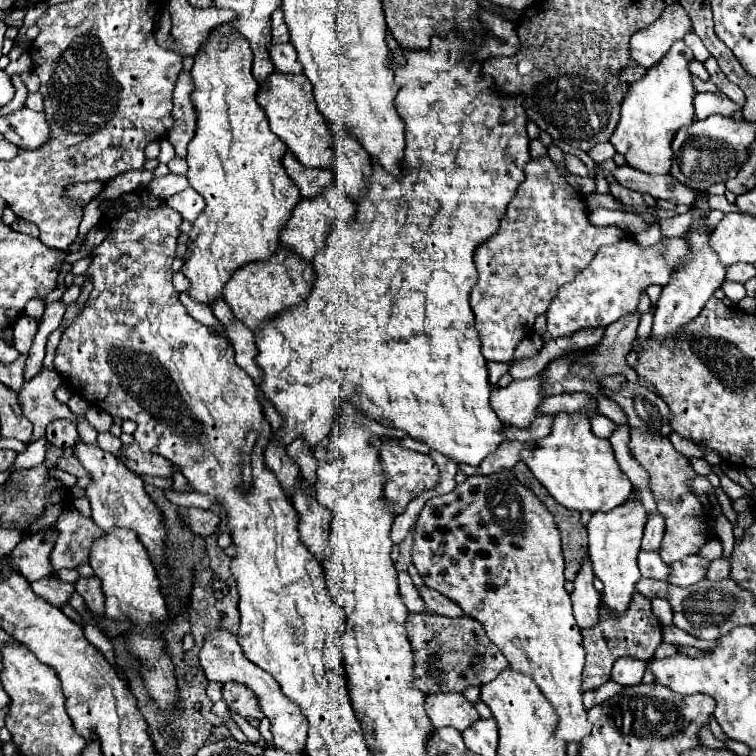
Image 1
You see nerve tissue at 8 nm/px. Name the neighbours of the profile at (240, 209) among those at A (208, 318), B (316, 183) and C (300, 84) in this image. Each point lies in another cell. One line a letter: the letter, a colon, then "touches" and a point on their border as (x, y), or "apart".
A: touches (195, 300)
B: touches (288, 175)
C: touches (268, 119)

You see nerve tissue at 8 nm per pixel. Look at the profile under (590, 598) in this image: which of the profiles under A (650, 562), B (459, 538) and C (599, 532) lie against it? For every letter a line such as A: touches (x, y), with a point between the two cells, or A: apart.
A: apart
B: touches (572, 612)
C: touches (592, 565)

